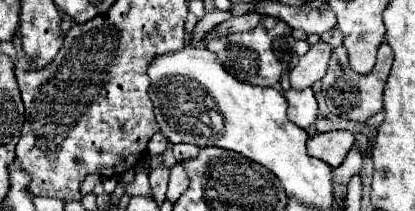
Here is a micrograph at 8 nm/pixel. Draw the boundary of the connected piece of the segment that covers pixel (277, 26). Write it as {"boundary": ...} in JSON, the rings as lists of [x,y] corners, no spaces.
{"boundary":[[[264,17],[256,29],[238,33],[238,35],[216,35],[210,33],[204,39],[204,45],[218,55],[218,61],[222,67],[234,75],[238,81],[248,83],[248,85],[258,85],[258,87],[276,87],[280,83],[282,73],[288,69],[292,57],[294,57],[294,43],[296,39],[292,37],[292,27],[284,23],[278,17]]]}

